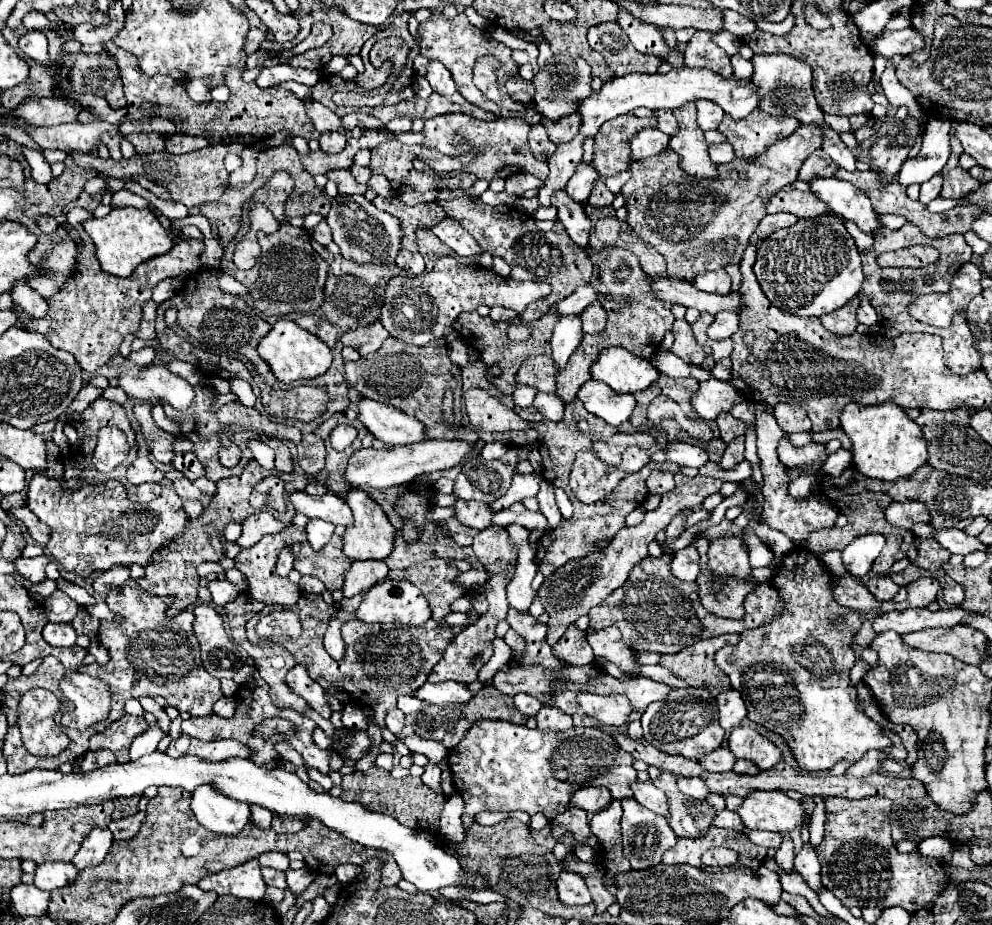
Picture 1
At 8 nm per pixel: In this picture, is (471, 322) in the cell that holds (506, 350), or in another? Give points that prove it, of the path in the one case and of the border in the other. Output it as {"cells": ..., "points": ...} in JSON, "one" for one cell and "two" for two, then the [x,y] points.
{"cells":"one","points":[[489,333]]}

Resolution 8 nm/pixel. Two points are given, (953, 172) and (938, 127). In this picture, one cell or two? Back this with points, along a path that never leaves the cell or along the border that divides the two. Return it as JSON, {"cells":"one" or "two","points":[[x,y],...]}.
{"cells":"two","points":[[941,174],[941,171],[945,168],[945,165],[947,165],[947,161],[949,160],[951,154],[951,134]]}

